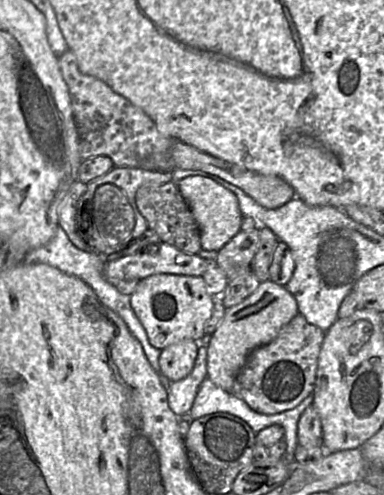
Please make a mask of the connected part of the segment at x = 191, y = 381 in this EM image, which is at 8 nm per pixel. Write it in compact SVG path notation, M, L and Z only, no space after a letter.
M200 345L191 373L180 381L171 382L168 404L177 416L188 414L194 404L199 387L207 377L207 354L208 347Z

